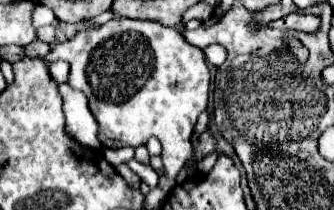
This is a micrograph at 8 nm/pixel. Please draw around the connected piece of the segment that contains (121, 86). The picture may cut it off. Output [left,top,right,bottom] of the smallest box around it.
[42,19,210,193]

